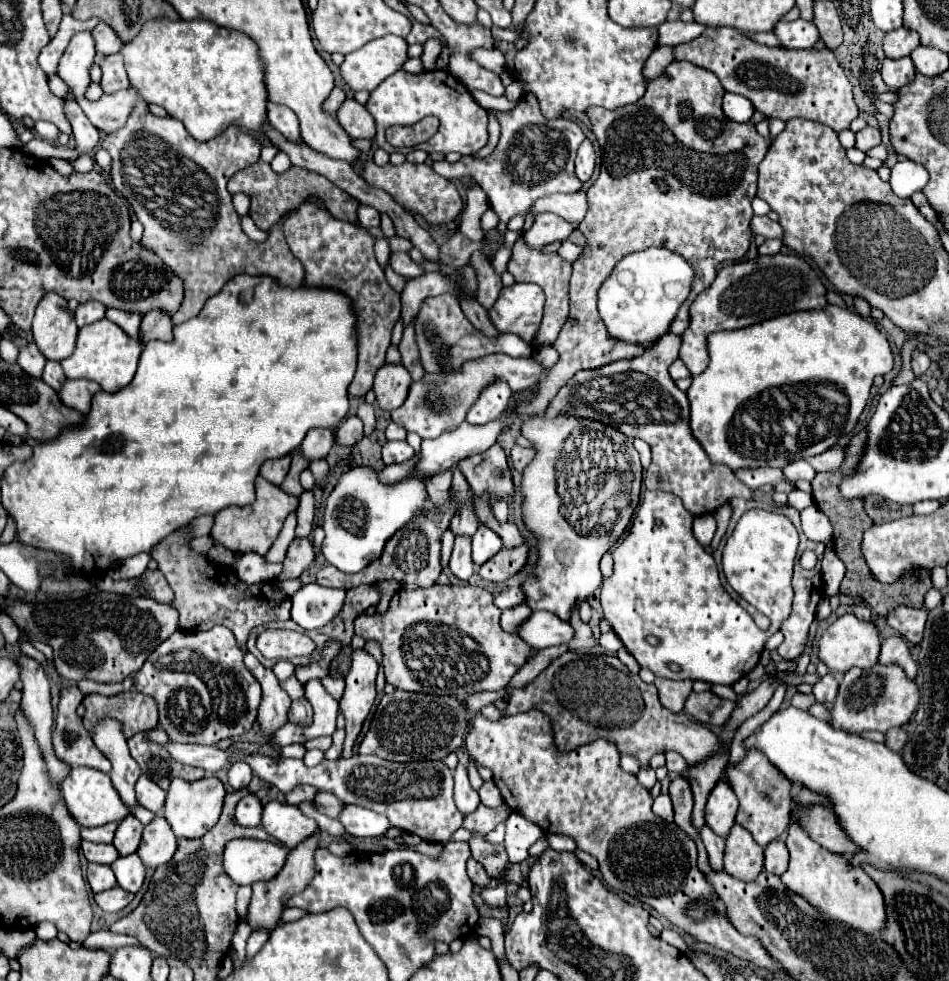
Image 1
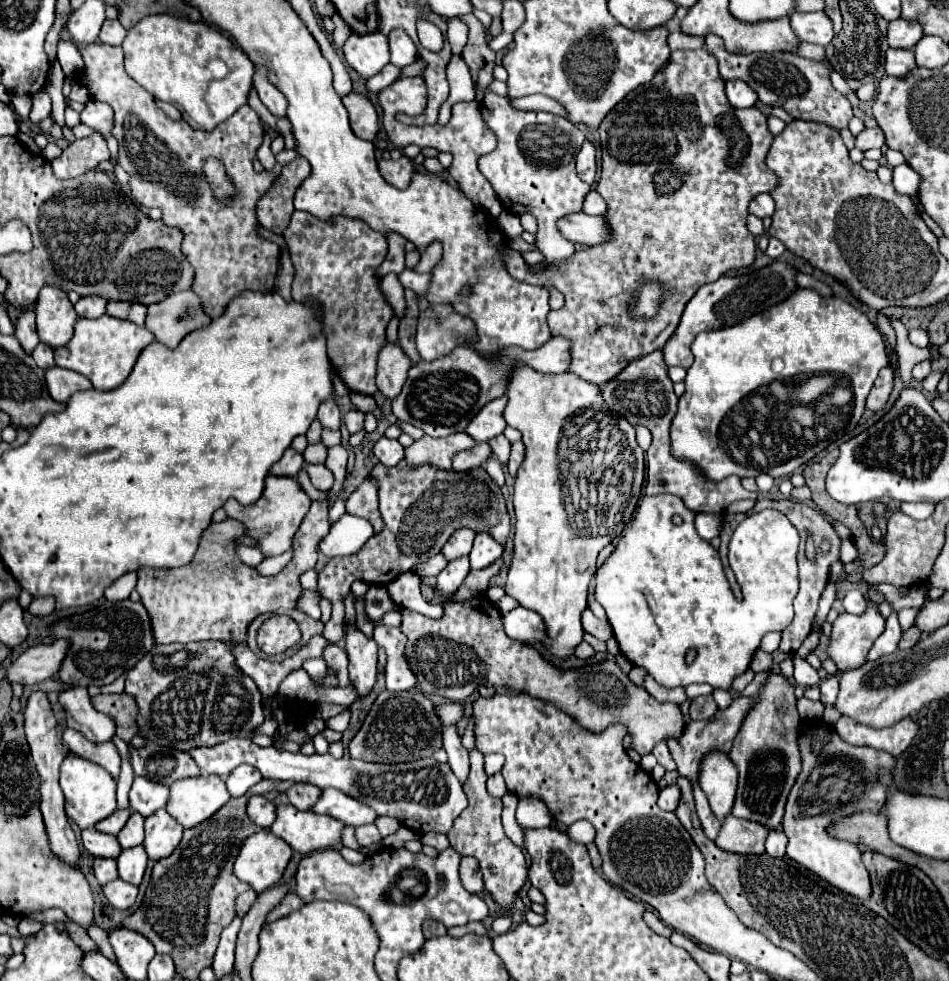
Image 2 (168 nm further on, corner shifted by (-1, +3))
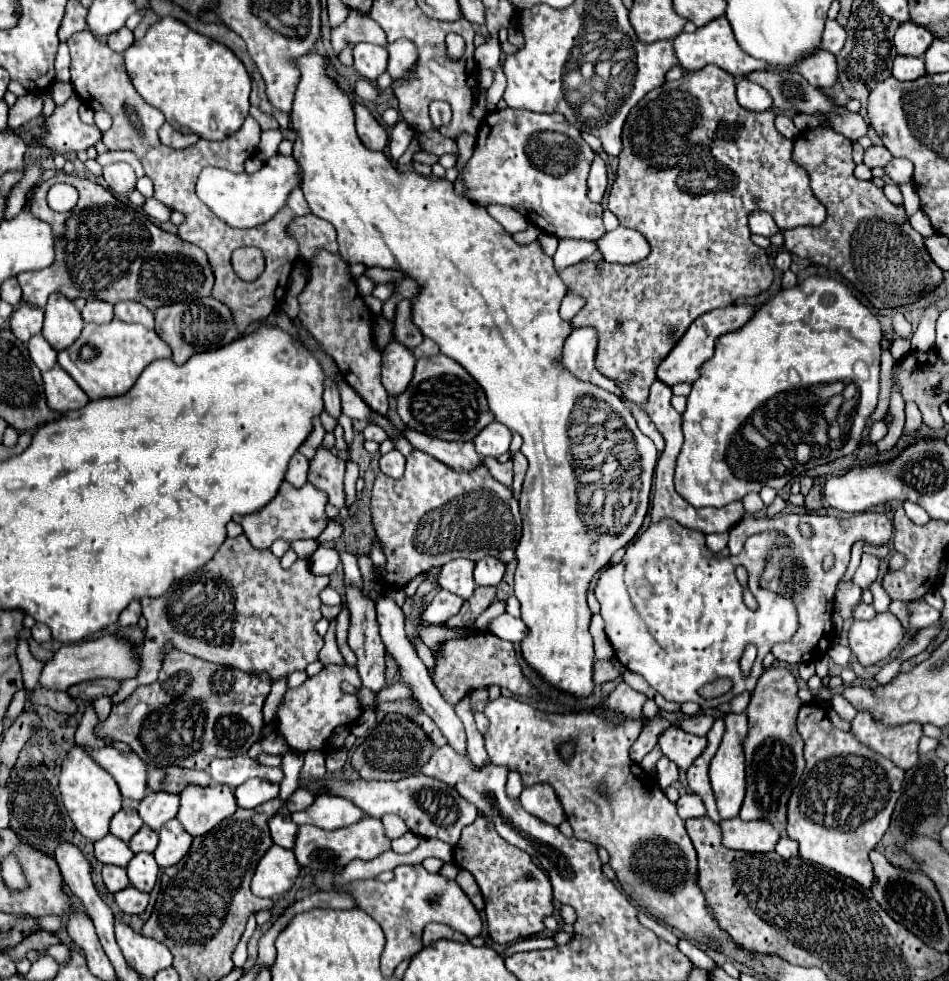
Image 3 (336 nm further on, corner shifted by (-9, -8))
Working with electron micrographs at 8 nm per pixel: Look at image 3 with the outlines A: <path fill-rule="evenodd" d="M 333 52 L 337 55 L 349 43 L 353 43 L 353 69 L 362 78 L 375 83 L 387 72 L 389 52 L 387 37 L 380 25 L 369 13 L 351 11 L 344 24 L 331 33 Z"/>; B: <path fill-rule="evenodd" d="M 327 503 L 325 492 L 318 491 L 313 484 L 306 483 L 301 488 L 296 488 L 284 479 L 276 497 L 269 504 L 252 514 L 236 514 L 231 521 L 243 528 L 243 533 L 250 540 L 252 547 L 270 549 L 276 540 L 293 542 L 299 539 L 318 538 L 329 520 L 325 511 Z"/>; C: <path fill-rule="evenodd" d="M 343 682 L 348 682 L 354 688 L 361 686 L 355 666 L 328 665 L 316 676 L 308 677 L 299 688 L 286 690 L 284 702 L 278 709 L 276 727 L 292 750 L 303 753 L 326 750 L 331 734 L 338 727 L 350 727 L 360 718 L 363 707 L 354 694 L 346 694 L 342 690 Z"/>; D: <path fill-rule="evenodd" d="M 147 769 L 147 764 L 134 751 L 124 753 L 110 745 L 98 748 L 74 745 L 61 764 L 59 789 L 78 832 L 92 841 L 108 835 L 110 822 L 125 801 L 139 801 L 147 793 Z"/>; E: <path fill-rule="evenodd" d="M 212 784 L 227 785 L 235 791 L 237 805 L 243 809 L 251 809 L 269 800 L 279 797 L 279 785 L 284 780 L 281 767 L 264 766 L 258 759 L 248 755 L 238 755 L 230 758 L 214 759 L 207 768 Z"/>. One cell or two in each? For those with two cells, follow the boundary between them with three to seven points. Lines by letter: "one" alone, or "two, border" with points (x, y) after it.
A: two, border (354, 44), (364, 41), (386, 47)
B: one
C: one
D: two, border (83, 747), (115, 781), (121, 796), (125, 800)
E: two, border (277, 784), (268, 779), (255, 777), (247, 779), (233, 789)

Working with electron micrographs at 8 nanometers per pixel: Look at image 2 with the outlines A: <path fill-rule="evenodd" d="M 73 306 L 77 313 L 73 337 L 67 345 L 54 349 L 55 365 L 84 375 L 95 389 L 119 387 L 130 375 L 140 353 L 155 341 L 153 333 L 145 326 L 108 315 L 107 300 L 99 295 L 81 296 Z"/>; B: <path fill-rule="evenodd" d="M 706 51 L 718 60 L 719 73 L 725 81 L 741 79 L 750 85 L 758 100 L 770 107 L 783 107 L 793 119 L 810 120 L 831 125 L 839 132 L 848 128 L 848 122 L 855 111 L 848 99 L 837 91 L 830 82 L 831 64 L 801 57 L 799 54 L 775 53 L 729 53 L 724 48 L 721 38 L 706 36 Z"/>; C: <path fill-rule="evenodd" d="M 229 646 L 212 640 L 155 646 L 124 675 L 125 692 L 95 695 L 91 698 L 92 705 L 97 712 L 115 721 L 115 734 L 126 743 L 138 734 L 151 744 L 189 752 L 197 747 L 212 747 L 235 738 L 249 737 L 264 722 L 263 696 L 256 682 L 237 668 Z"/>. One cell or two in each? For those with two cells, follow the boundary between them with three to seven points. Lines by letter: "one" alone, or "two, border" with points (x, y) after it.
A: two, border (106, 314), (97, 318), (77, 316)
B: one
C: two, border (124, 692), (135, 703), (136, 713), (134, 720), (138, 733)

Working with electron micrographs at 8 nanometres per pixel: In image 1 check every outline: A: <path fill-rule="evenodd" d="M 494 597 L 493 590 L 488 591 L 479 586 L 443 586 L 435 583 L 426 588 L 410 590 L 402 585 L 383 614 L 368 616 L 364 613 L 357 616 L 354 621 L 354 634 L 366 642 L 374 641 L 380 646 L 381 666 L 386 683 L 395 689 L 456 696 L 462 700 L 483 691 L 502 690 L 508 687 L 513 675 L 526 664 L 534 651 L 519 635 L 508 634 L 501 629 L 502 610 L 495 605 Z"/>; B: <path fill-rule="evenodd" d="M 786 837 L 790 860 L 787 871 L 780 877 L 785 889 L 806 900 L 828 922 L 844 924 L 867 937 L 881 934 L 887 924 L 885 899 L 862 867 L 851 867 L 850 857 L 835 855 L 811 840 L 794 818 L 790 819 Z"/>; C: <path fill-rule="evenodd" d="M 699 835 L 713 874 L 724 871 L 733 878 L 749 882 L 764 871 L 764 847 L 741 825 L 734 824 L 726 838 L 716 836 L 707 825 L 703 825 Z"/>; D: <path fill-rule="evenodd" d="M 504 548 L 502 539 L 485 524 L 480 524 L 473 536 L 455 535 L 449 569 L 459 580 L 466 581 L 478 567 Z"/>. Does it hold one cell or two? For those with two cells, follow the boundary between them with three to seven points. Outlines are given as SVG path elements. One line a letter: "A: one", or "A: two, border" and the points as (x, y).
A: one
B: one
C: two, border (726, 838), (722, 857), (724, 870)
D: two, border (472, 537), (471, 559), (478, 566)

